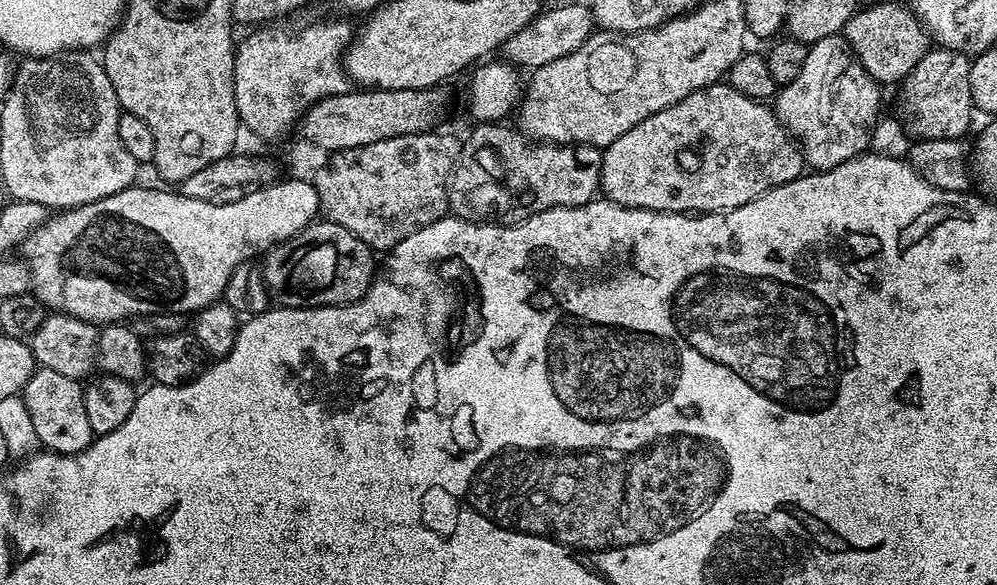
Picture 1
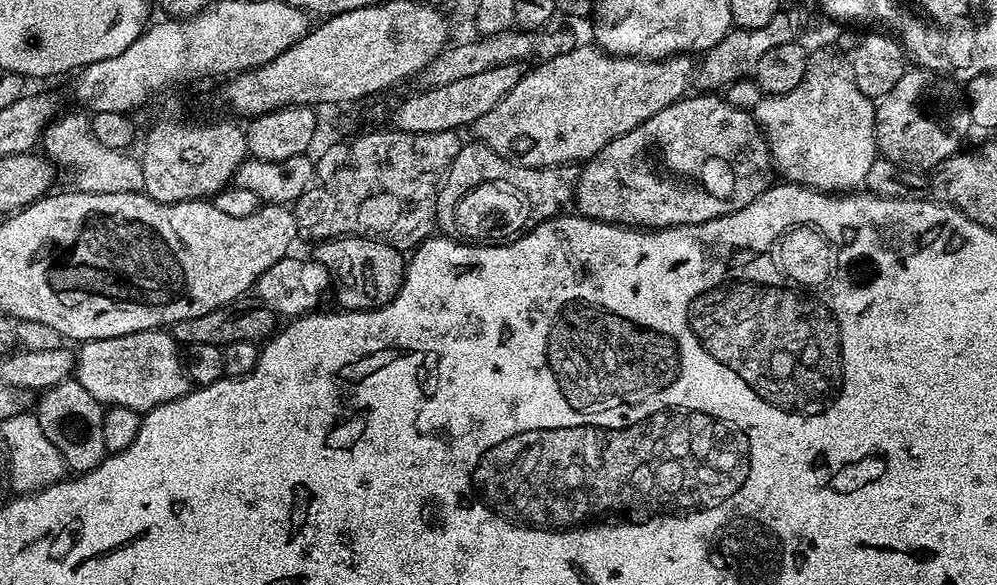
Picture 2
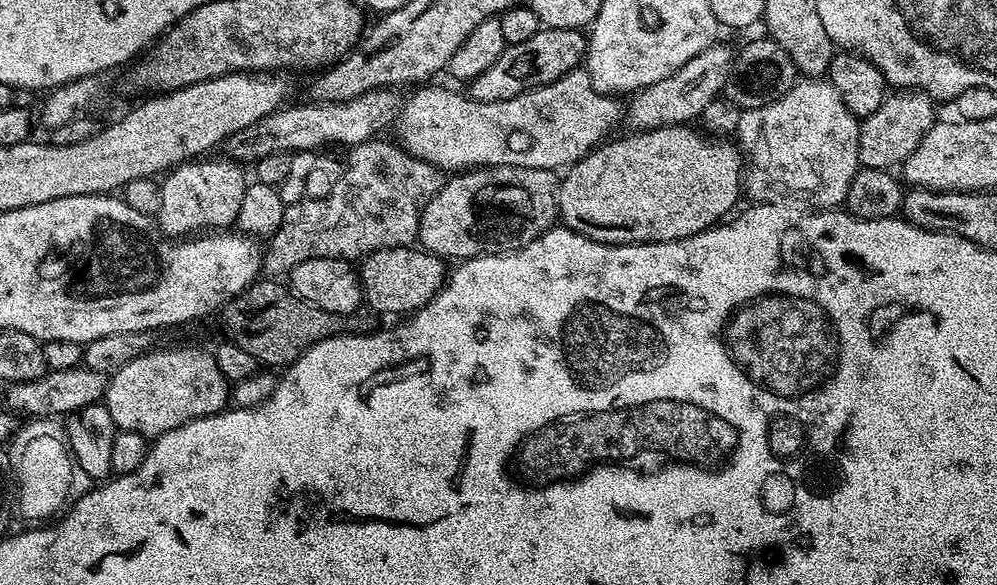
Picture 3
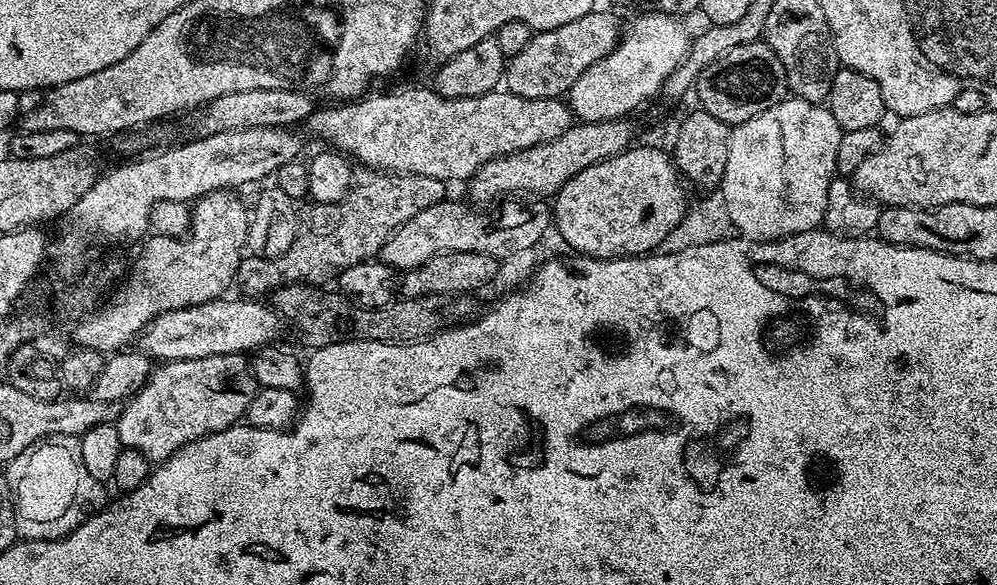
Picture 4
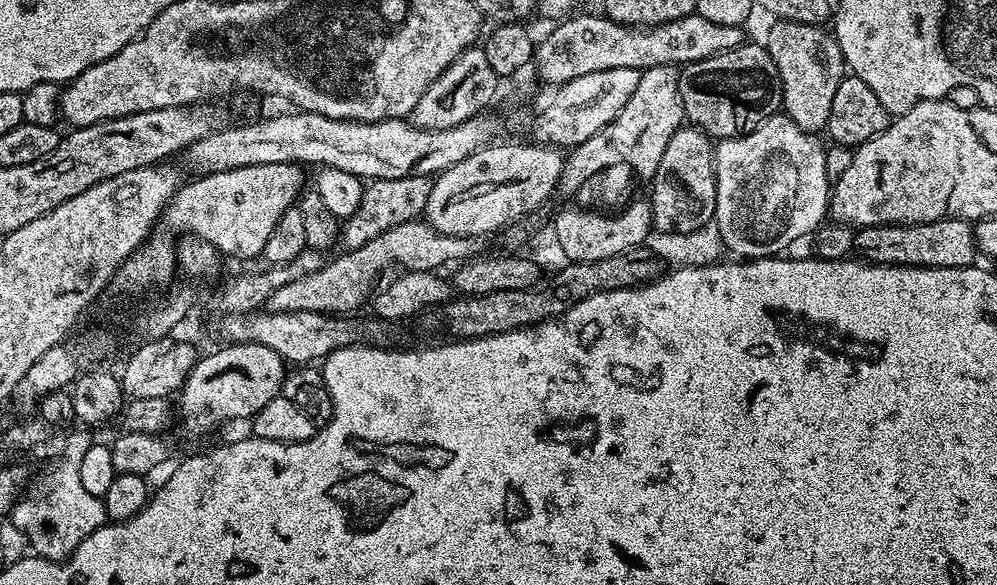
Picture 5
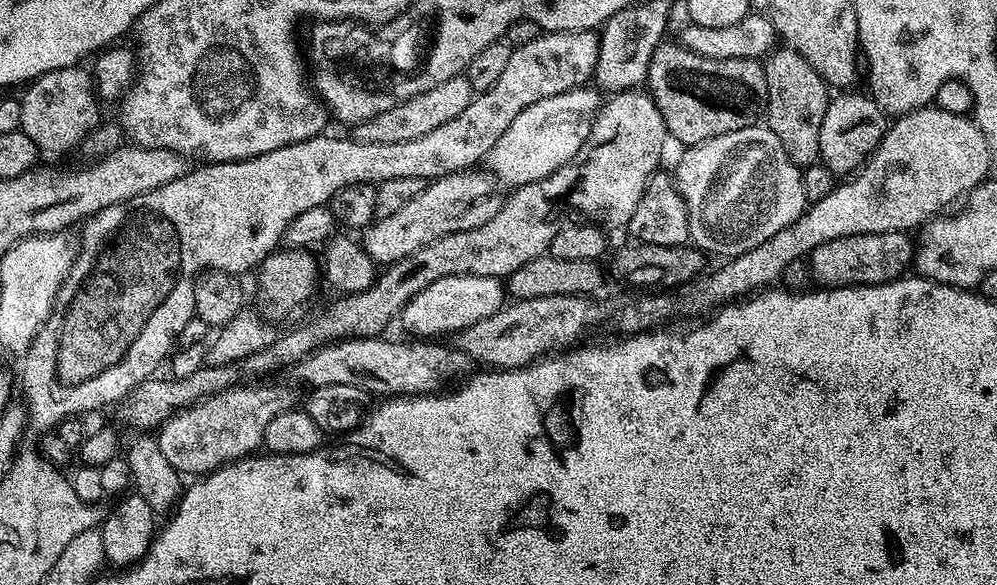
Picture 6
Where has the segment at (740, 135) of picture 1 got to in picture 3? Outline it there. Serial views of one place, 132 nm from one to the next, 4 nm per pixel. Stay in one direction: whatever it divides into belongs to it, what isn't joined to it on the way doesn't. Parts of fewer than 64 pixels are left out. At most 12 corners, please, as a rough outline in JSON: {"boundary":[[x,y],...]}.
{"boundary":[[675,124],[609,139],[560,180],[563,227],[681,240],[742,196],[731,139]]}

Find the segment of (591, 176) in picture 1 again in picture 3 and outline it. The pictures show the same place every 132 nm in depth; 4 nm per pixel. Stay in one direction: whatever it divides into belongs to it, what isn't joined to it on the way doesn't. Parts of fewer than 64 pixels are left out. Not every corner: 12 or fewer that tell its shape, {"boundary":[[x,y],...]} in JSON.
{"boundary":[[550,168],[452,174],[418,244],[452,262],[514,252],[558,220]]}

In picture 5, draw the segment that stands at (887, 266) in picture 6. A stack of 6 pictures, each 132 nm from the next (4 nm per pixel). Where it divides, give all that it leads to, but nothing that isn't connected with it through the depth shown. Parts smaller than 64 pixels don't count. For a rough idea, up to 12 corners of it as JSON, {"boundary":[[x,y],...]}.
{"boundary":[[951,218],[855,233],[869,264],[967,268],[973,225]]}

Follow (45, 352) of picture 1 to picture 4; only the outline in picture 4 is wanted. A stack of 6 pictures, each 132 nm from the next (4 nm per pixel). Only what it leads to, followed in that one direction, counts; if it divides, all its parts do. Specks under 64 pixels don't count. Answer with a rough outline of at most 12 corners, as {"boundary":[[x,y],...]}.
{"boundary":[[238,352],[161,363],[123,401],[150,462],[241,423],[257,387]]}

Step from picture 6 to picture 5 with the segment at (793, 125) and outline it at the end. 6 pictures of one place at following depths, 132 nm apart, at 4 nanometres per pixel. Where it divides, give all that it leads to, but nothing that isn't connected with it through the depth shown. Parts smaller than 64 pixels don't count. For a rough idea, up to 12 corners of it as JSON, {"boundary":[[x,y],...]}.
{"boundary":[[776,20],[766,47],[780,102],[827,129],[846,65],[827,27]]}

